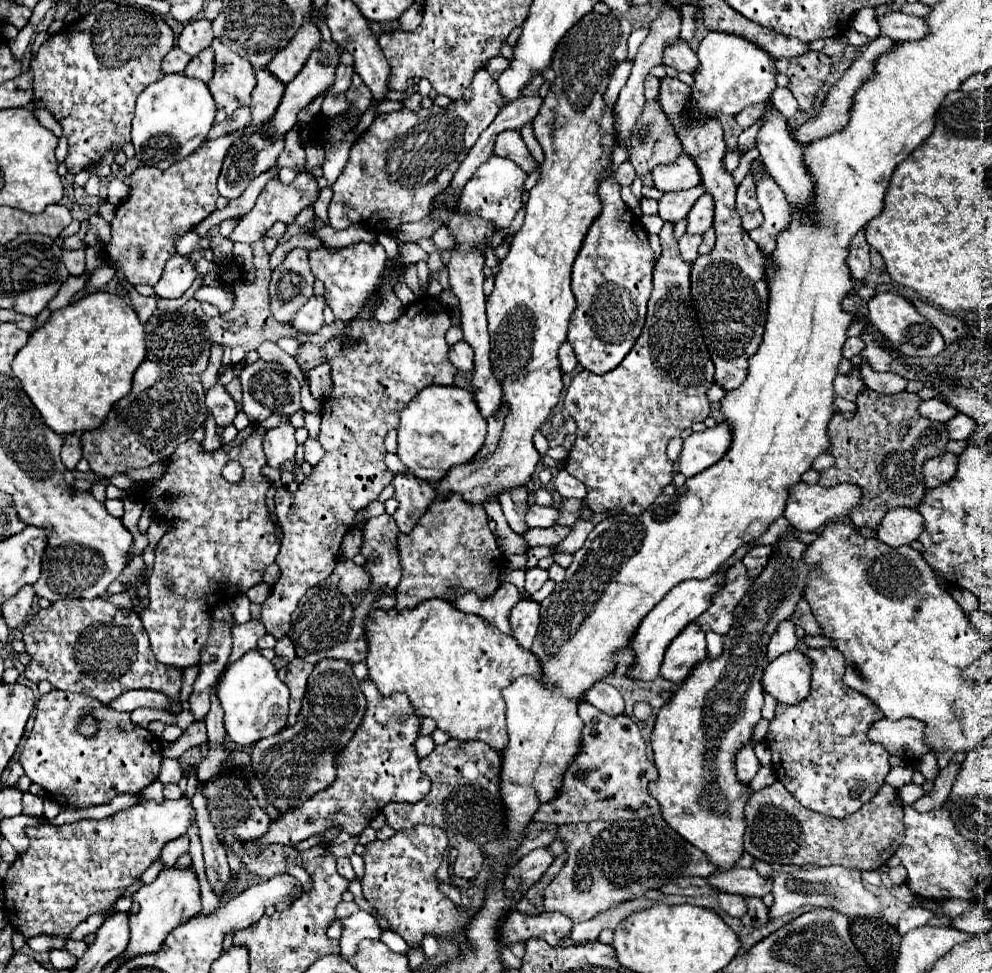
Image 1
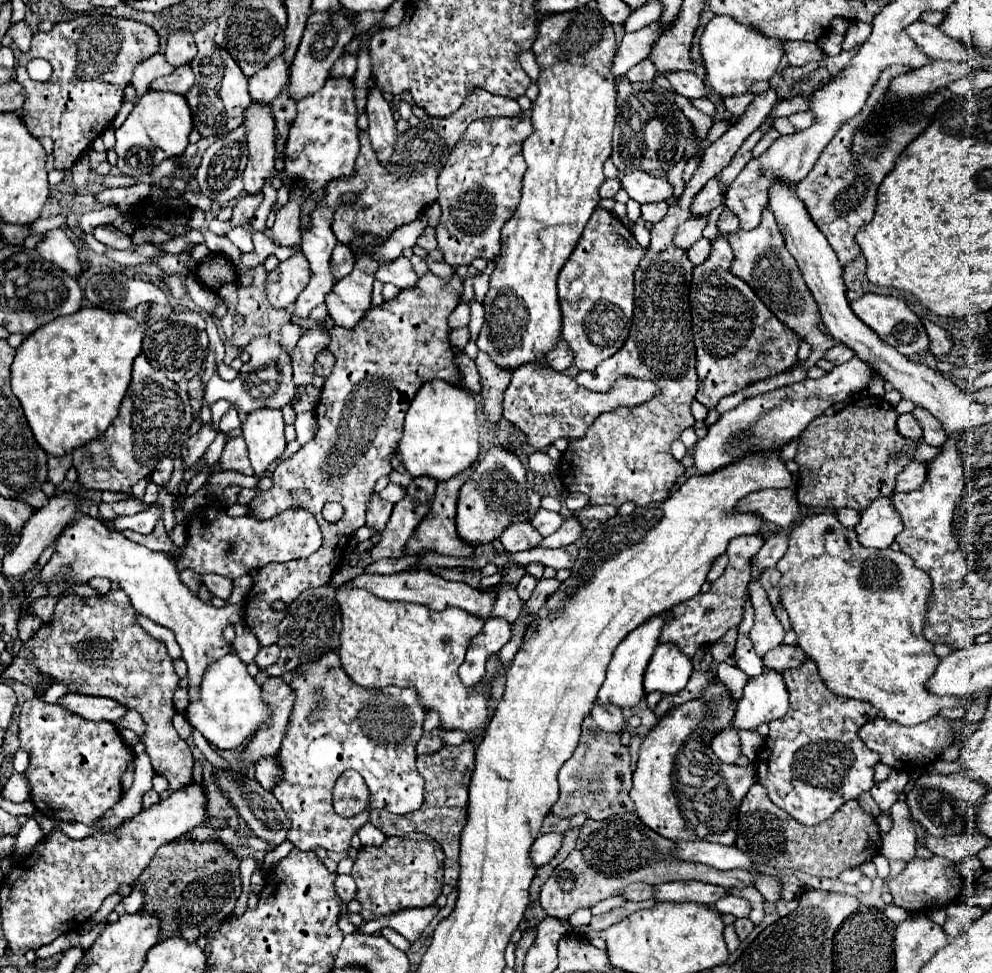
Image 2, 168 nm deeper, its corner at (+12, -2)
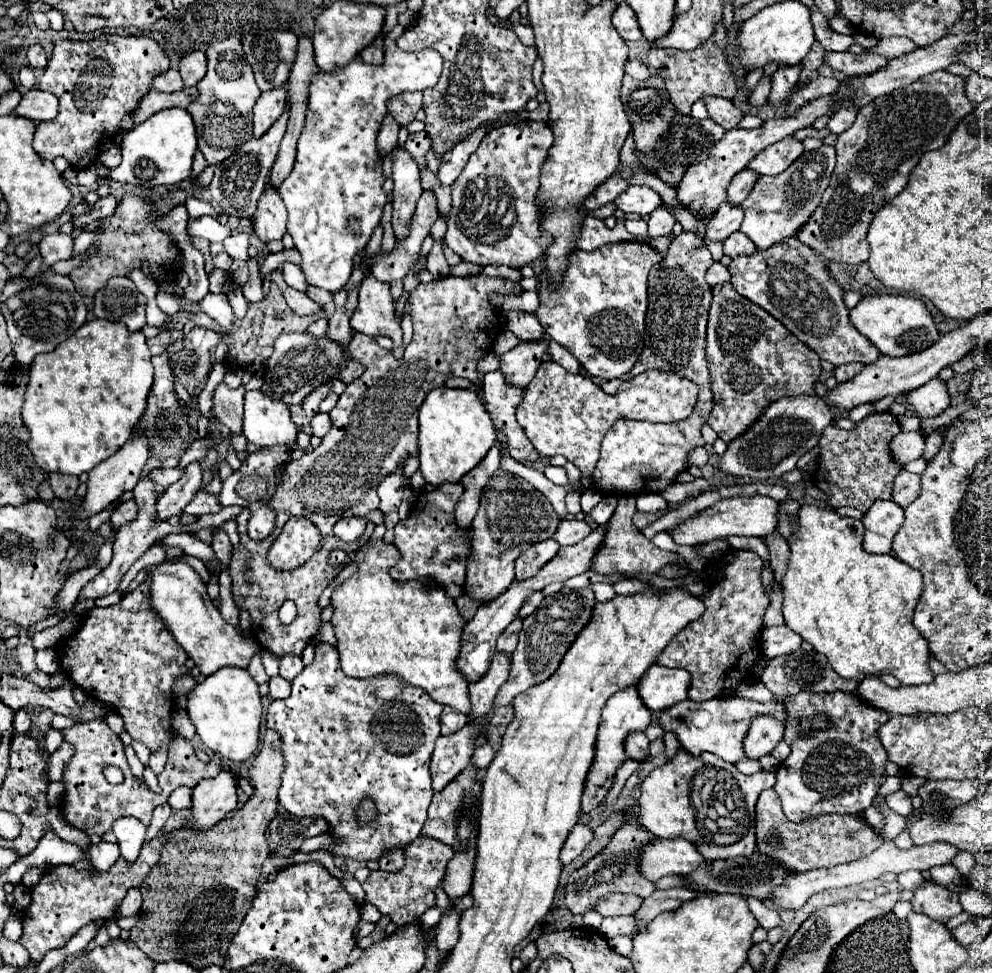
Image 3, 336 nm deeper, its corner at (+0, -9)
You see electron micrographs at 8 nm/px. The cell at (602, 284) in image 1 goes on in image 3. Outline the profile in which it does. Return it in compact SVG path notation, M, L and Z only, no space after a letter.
M612 242L590 252L574 250L570 254L570 266L564 274L564 280L556 290L550 290L544 278L540 280L538 284L540 306L536 310L536 316L544 326L546 334L554 342L564 344L590 376L604 380L620 378L622 374L632 370L634 362L638 360L644 348L644 316L648 306L646 278L650 268L660 260L662 254L656 252L646 242Z

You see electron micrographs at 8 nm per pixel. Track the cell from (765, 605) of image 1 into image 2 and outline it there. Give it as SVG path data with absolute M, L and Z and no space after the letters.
M714 681L700 699L688 701L662 717L642 741L630 799L646 827L672 841L736 841L738 807L748 789L756 783L756 769L754 765L726 765L716 759L710 749L710 733L732 723L734 707L736 703L724 685Z

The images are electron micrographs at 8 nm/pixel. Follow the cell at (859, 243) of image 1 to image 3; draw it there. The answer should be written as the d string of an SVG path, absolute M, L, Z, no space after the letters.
M938 70L934 74L922 76L920 80L912 82L906 88L900 88L896 92L890 92L886 96L876 98L868 106L858 110L856 122L838 136L836 142L836 168L830 180L830 186L826 188L816 212L808 218L808 224L800 228L800 240L810 246L816 254L824 256L832 262L844 262L844 264L862 264L868 260L868 228L872 224L872 218L876 212L896 194L900 194L906 188L906 180L918 160L924 152L938 150L948 140L950 132L958 124L960 118L964 118L974 108L972 100L968 100L964 92L964 80L958 76L952 76L944 70Z

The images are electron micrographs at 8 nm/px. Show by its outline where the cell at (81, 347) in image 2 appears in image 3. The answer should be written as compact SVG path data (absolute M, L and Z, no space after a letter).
M94 318L90 322L86 322L84 326L80 326L72 336L68 336L68 340L64 340L64 344L58 344L56 350L48 352L48 354L40 354L36 356L36 360L30 366L30 380L26 386L26 402L22 406L22 420L24 424L30 428L30 440L28 446L34 454L36 464L44 470L44 472L62 472L62 474L72 474L72 476L80 476L82 472L90 472L96 464L100 464L102 460L110 458L114 452L118 452L122 448L124 442L130 440L132 428L136 426L138 418L142 416L144 408L146 408L146 396L150 392L152 386L152 364L150 364L150 348L146 344L146 336L142 332L128 332L128 328L124 328L124 324L116 324L110 320L100 320Z

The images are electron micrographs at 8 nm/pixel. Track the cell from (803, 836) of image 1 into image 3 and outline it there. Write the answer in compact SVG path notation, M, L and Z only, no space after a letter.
M764 790L756 804L756 846L760 854L770 856L780 862L788 872L806 872L818 868L830 868L838 864L848 864L872 854L882 844L876 830L860 816L850 814L828 814L814 820L790 822L784 812L776 792Z

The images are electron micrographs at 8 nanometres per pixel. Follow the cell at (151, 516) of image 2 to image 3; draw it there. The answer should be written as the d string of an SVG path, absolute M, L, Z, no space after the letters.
M180 532L180 534L166 534L162 540L158 540L158 544L164 548L164 550L170 550L170 548L180 548L184 554L190 554L190 556L196 556L204 562L210 562L212 568L216 572L220 572L220 564L216 562L216 556L214 556L214 550L204 544L202 540L194 538L192 534L188 532Z

